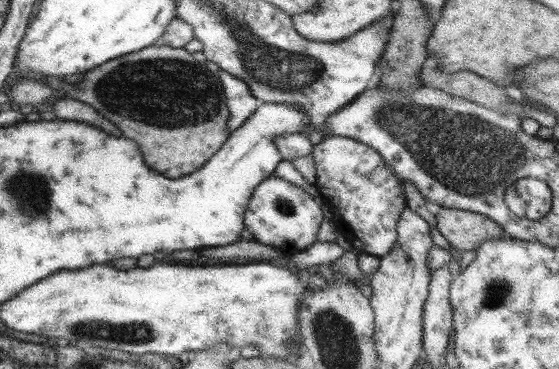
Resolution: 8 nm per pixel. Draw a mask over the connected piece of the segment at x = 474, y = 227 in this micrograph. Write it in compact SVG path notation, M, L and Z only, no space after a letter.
M444 208L435 214L435 228L458 252L476 250L484 240L500 239L503 230L488 217Z

